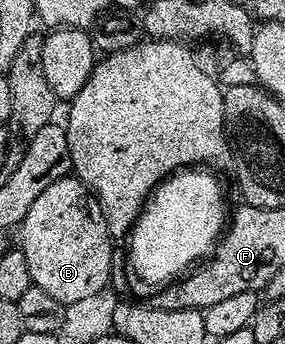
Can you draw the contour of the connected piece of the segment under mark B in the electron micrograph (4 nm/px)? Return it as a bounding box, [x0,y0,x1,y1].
[20,174,116,305]

